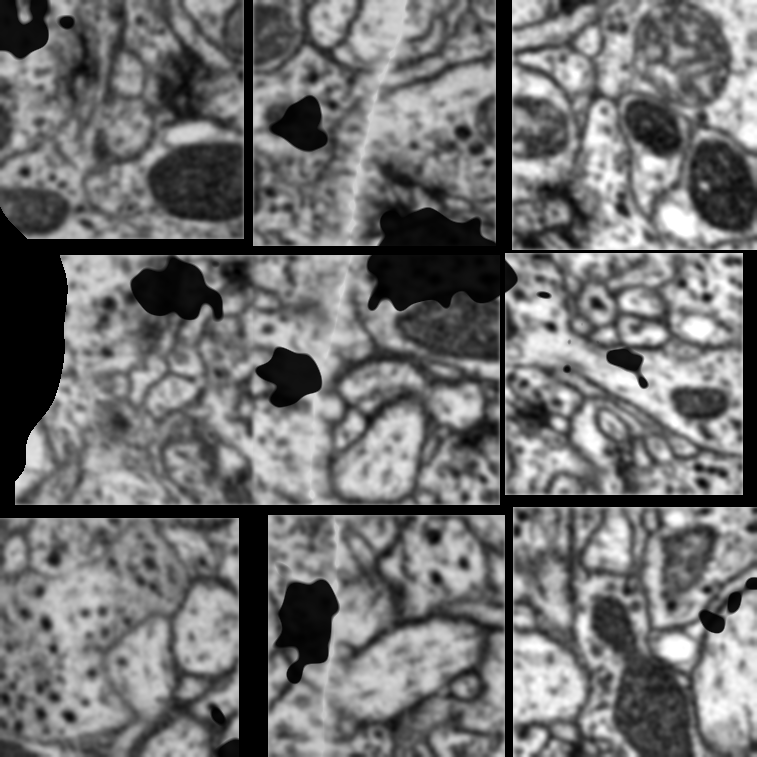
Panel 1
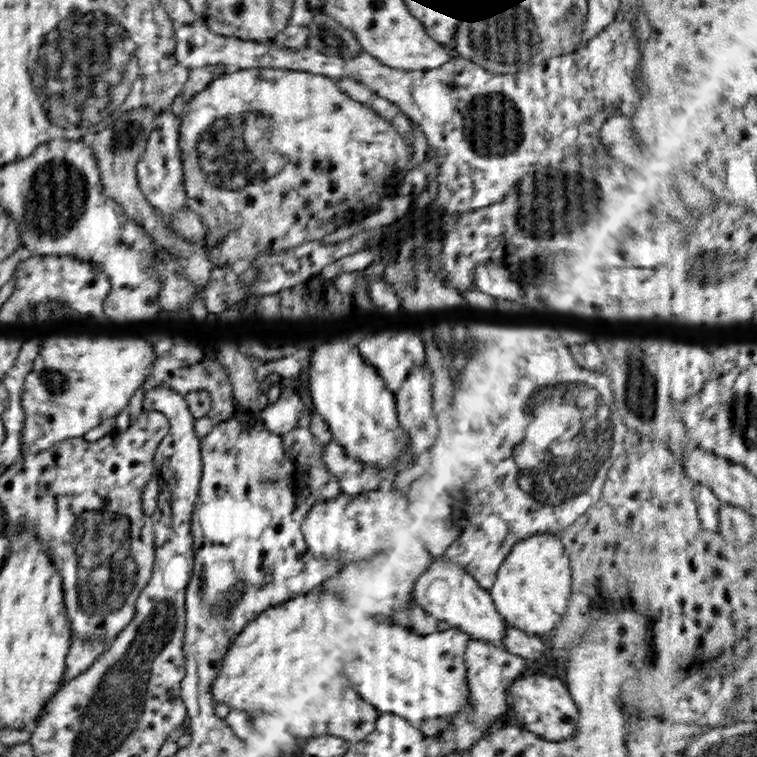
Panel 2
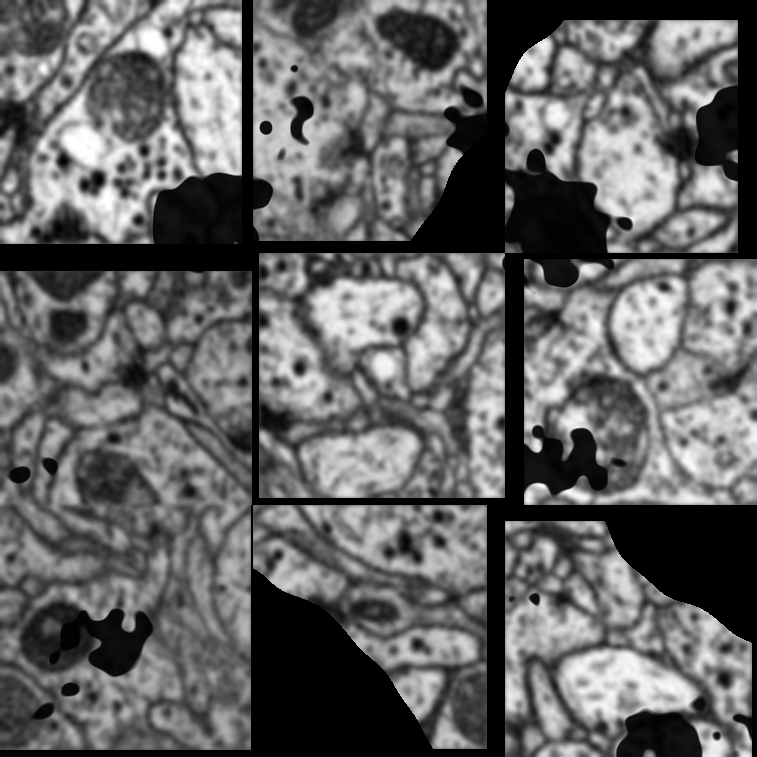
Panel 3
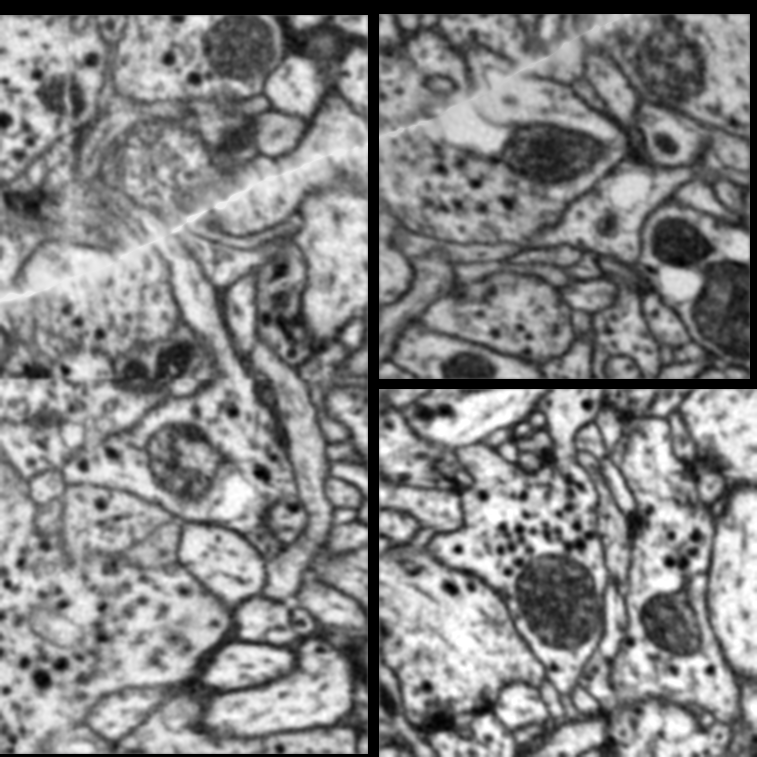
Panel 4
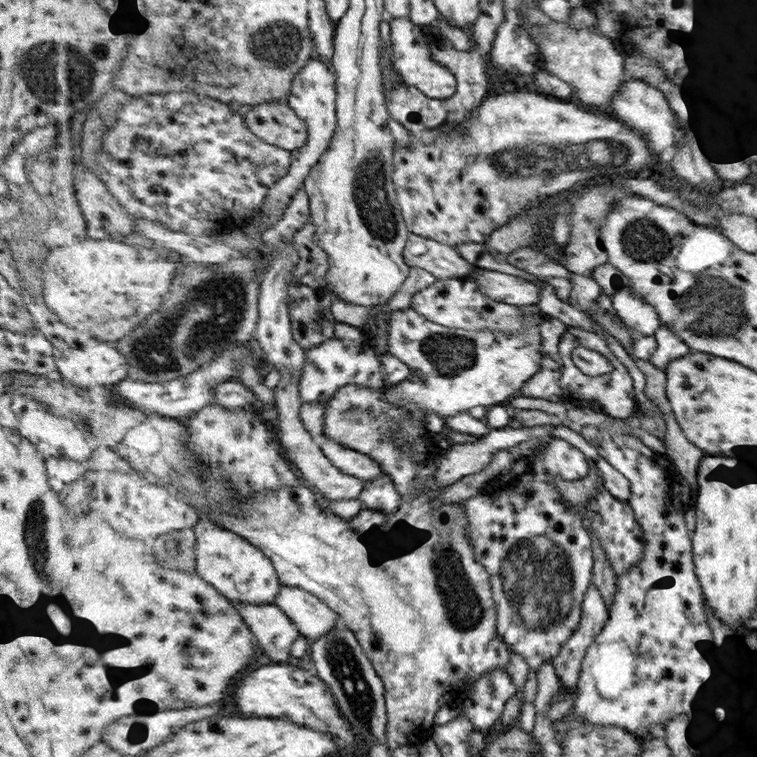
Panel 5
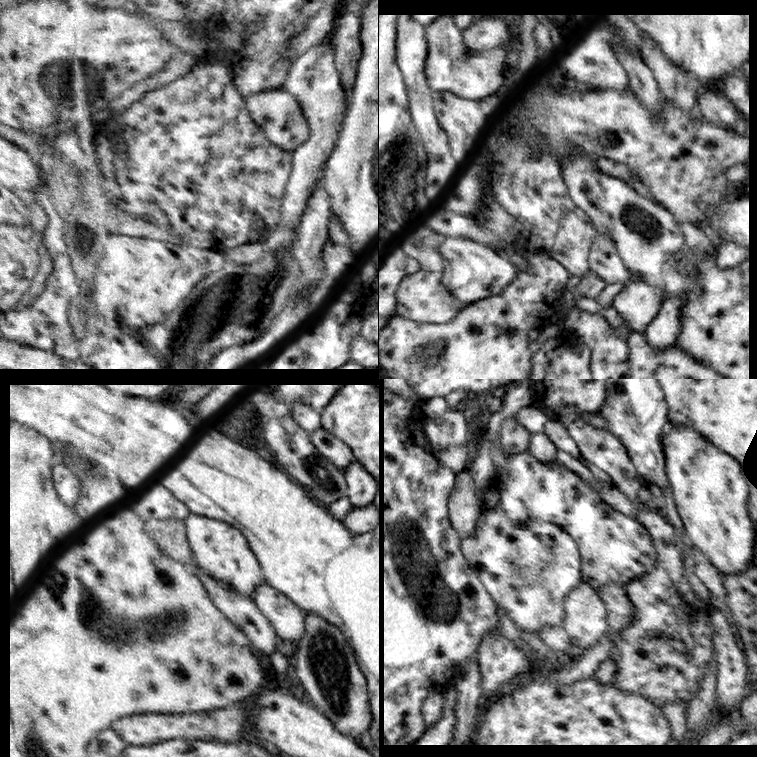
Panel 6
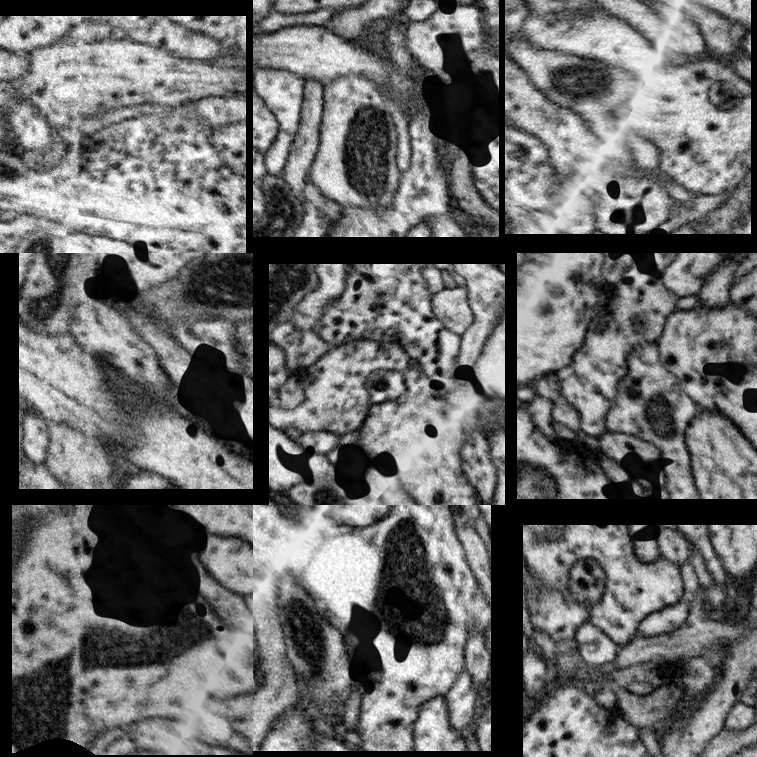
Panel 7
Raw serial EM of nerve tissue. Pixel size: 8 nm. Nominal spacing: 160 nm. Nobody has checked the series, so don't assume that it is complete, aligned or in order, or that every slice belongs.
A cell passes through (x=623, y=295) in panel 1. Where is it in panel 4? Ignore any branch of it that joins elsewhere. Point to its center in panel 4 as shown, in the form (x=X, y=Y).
(x=593, y=295)

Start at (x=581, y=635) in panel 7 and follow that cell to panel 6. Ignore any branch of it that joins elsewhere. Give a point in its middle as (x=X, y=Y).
(x=587, y=623)

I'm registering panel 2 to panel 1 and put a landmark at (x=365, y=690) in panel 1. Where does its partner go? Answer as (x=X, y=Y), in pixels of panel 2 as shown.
(x=403, y=670)

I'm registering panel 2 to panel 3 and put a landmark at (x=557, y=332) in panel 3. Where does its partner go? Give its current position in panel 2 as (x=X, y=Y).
(x=476, y=509)

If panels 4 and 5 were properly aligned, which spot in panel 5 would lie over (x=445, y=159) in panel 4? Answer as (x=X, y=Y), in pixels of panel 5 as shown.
(x=426, y=164)

